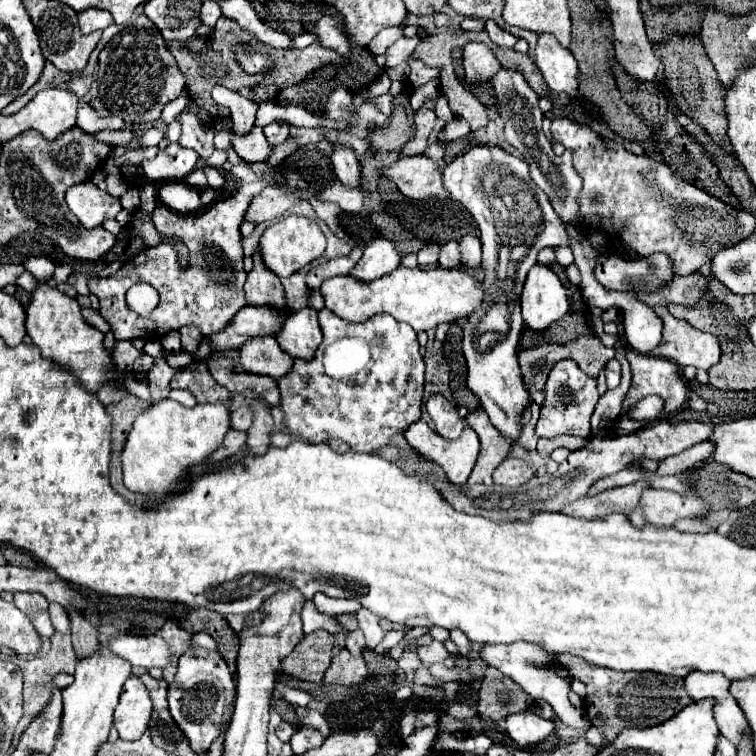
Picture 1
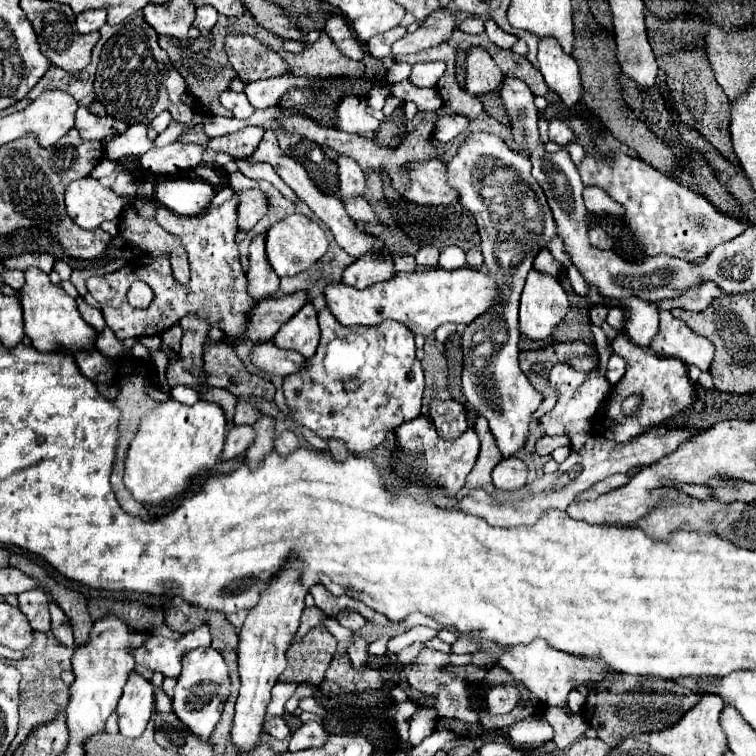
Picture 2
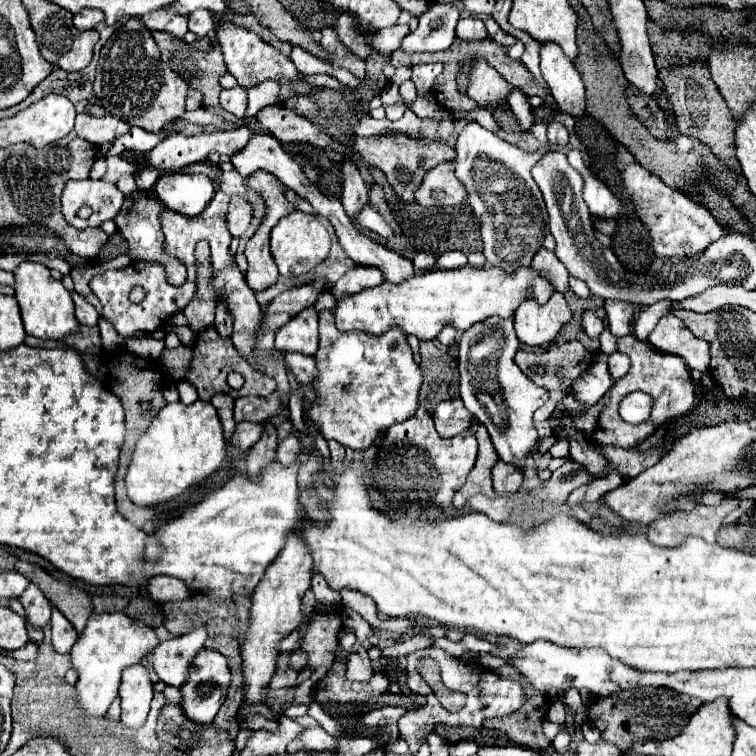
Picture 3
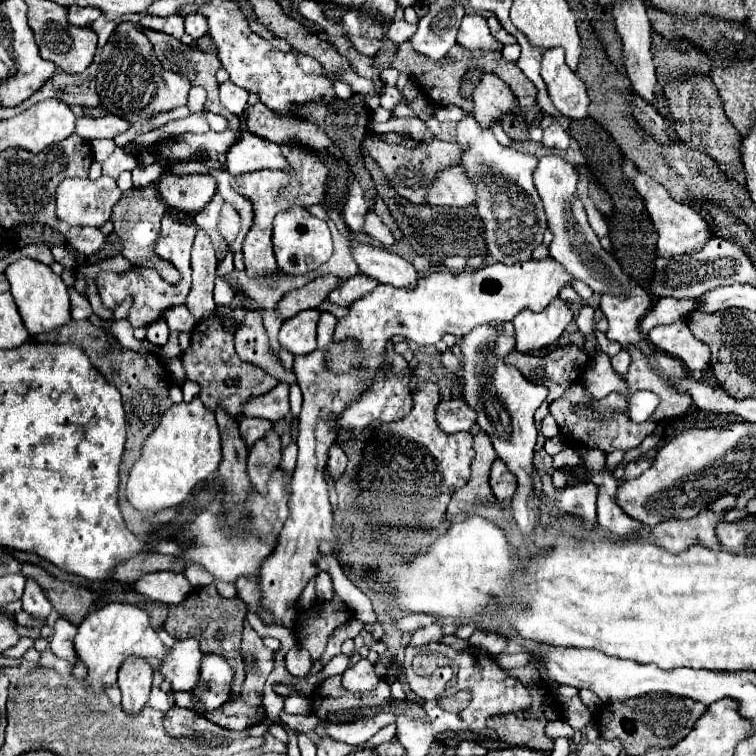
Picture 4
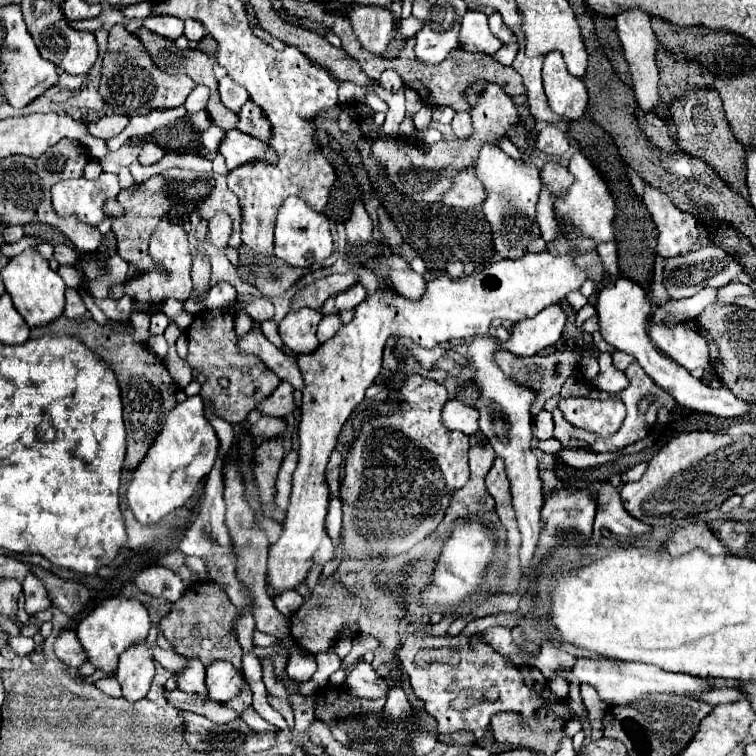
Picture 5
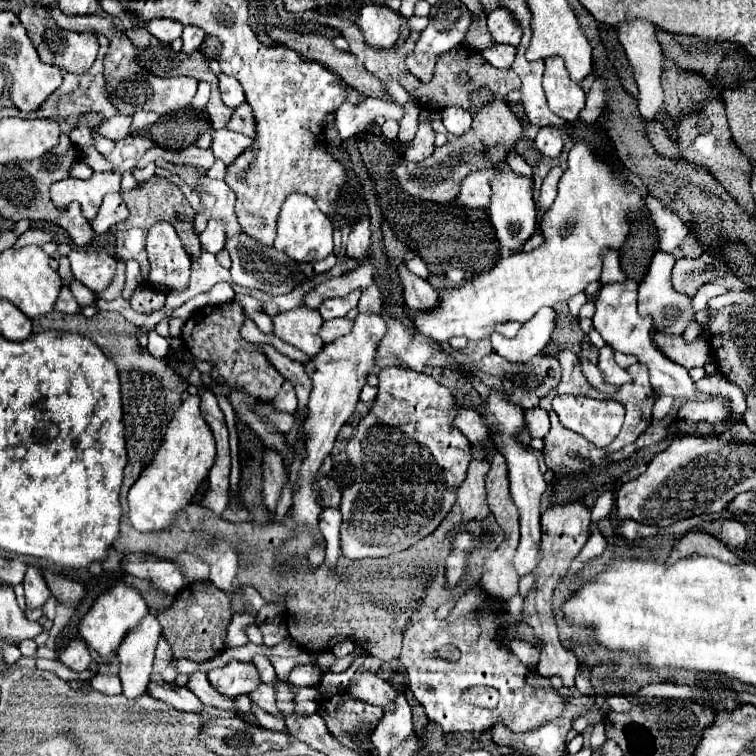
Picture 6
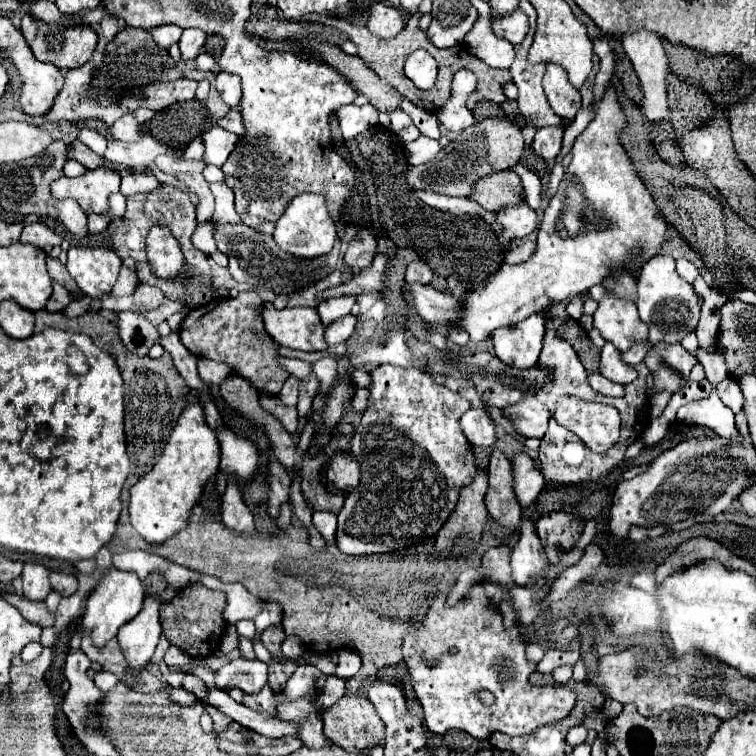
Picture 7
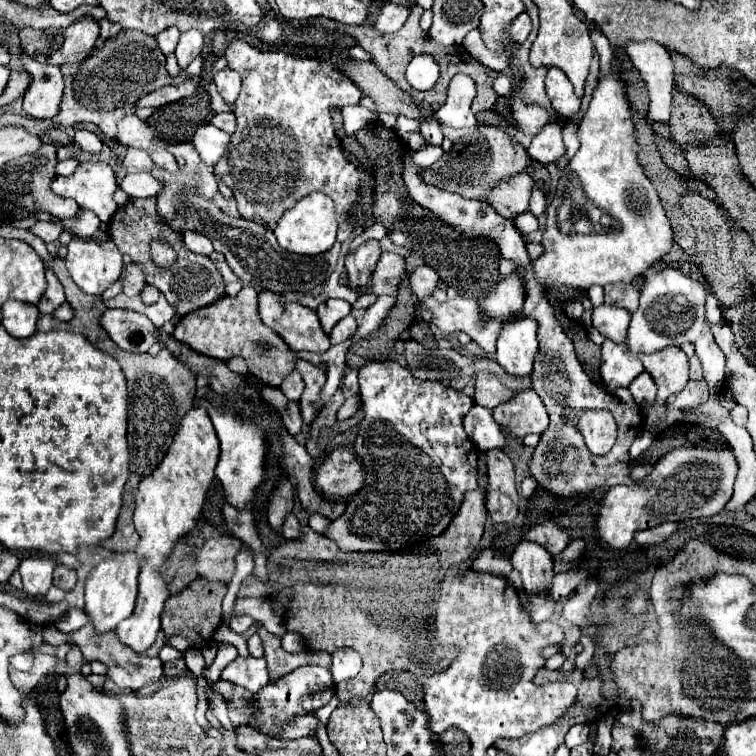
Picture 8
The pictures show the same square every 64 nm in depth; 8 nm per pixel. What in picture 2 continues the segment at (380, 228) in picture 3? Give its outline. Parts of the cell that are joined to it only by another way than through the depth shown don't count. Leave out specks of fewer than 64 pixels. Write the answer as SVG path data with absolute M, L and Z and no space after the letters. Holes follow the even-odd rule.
M352 198L352 200L344 202L344 206L346 206L346 210L354 222L364 222L364 224L368 224L368 222L378 224L380 222L376 212L372 210L372 206L364 198Z

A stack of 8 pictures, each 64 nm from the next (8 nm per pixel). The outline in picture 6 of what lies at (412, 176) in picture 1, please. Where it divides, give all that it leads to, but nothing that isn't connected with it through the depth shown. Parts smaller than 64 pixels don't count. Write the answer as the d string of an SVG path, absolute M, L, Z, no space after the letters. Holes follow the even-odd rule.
M492 170L472 172L462 182L462 188L456 200L468 208L488 208L492 198L492 178L494 178Z

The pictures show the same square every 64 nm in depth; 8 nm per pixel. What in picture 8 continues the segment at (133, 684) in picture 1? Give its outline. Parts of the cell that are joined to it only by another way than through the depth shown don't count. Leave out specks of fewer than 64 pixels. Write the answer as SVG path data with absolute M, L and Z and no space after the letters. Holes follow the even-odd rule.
M204 406L192 408L184 416L174 436L174 442L170 444L160 466L140 482L136 494L136 510L134 510L134 526L140 536L136 554L142 560L138 574L138 598L132 616L128 616L128 620L122 620L116 628L120 642L130 646L138 654L150 648L156 634L160 632L160 614L164 602L170 596L164 578L164 566L168 556L172 554L174 544L196 526L196 520L202 514L206 492L214 480L218 454L220 454L218 436L214 432L206 408Z

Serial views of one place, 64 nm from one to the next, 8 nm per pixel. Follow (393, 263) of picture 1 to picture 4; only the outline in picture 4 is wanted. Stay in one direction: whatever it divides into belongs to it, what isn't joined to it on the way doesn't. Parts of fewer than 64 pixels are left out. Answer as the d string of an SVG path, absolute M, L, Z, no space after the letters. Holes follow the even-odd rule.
M364 274L346 278L336 290L330 292L328 300L336 306L348 308L348 304L352 304L352 300L358 300L360 296L366 296L368 292L372 292L378 286L378 282L374 278L368 278Z

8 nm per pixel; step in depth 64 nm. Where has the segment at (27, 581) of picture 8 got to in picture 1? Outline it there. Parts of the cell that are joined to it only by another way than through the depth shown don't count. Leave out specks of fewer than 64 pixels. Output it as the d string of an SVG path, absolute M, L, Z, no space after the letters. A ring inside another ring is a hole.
M16 592L14 594L14 604L30 618L32 626L40 632L40 636L52 636L54 628L48 616L48 600L40 594L26 594L26 592Z

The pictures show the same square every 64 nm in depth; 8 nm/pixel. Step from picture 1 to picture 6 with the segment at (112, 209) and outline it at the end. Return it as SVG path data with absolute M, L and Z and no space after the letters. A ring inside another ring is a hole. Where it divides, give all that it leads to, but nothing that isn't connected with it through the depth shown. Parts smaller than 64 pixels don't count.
M94 172L88 180L64 178L50 186L52 202L60 208L70 202L82 206L82 214L92 220L102 204L102 198L110 192L120 192L122 176L118 172Z

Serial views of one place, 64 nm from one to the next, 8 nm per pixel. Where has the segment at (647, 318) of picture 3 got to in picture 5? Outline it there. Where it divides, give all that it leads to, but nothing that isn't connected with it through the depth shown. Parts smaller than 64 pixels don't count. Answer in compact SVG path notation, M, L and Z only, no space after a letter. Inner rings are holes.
M704 288L704 290L700 290L698 294L694 294L692 298L676 300L676 302L664 306L664 308L658 308L658 310L654 312L652 324L662 324L668 314L672 314L678 322L680 322L680 320L682 320L682 322L694 320L696 316L700 316L700 312L702 312L706 306L714 304L716 294L718 294L718 290L714 290L714 288Z

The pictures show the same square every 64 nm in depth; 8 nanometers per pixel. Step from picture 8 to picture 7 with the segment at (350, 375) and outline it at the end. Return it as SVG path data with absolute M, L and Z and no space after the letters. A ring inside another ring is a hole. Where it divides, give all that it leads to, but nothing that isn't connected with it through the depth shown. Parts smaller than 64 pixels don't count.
M359 368L351 370L351 380L356 389L366 387L371 383L369 374Z

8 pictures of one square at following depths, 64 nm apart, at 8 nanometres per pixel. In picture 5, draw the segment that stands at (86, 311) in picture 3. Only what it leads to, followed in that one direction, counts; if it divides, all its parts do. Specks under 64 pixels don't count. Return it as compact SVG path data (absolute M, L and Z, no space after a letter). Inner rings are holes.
M66 288L66 306L64 306L64 316L68 318L78 318L86 314L86 306L82 302L82 298L78 296L76 290Z

